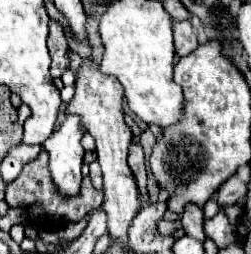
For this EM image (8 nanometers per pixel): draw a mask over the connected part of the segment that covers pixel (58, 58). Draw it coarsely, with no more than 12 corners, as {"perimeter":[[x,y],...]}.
{"perimeter":[[59,22],[49,24],[51,76],[69,66],[67,40]]}

